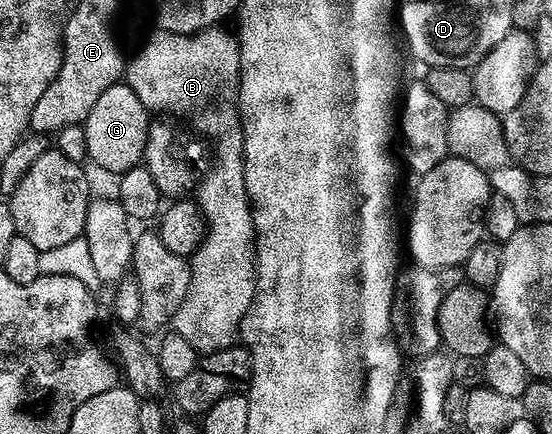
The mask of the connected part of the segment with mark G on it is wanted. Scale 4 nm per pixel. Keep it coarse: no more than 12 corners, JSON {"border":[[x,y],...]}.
{"border":[[126,82],[83,122],[87,159],[112,177],[140,166],[152,122]]}

